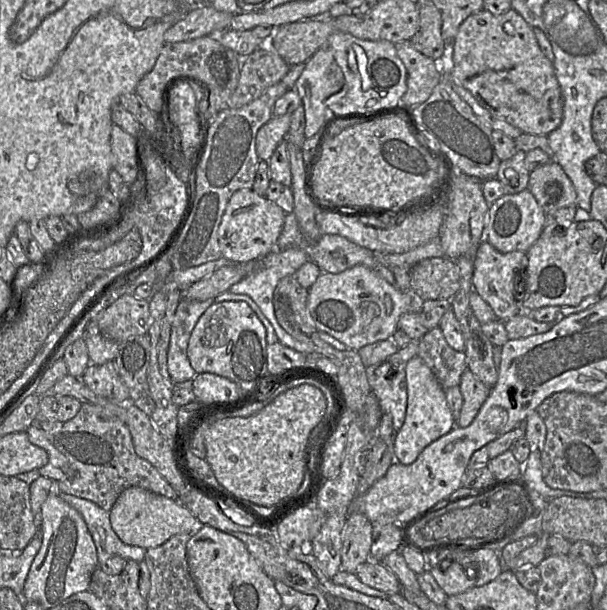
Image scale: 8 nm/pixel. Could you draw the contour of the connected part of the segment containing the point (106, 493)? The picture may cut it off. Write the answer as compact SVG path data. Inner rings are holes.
M83 403L79 412L77 413L77 415L74 418L72 418L71 420L66 421L66 422L49 421L45 418L42 418L40 415L40 410L39 410L39 415L37 416L37 418L34 421L34 423L32 424L32 426L41 428L47 434L48 439L51 443L51 452L50 453L54 456L52 465L56 466L56 467L58 467L58 466L62 467L62 469L67 473L67 479L53 480L53 482L57 483L57 486L61 493L70 494L70 495L73 495L76 497L80 497L80 498L84 498L89 501L92 501L105 511L110 511L112 509L113 505L115 504L118 496L120 495L120 493L122 491L124 491L125 489L127 489L129 487L133 487L133 486L141 487L141 488L146 489L152 493L165 496L172 500L179 501L178 493L175 492L175 490L172 488L172 486L164 479L164 477L158 472L158 470L149 461L140 457L136 453L134 444L133 444L133 440L132 440L132 436L131 436L131 433L130 433L129 429L127 428L127 426L122 421L117 419L116 417L108 416L105 413L105 410L103 408L101 408L100 406L89 404L89 403Z

